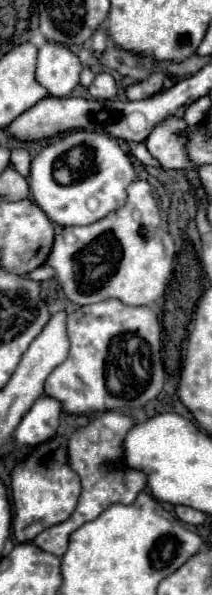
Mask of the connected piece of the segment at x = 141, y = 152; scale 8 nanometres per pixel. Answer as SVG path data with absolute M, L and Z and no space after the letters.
M138 143L136 147L134 147L134 157L142 163L142 165L152 165L152 167L160 167L160 163L148 153L148 149L146 149L146 145L144 143Z

